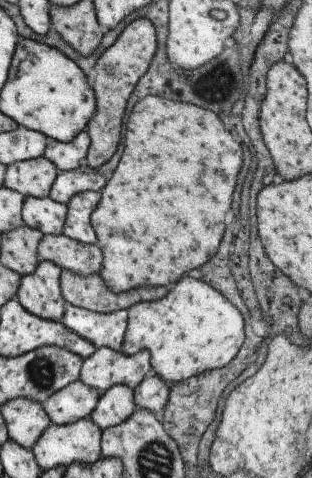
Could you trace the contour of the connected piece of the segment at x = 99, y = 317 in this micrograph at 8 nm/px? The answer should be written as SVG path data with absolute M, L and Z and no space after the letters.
M66 302L61 322L97 348L121 351L128 325L128 309L98 313Z

